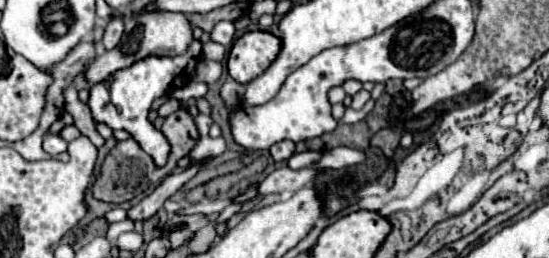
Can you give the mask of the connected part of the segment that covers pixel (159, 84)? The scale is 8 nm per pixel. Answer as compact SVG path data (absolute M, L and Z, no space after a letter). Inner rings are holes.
M193 40L189 50L181 56L175 56L175 58L147 56L145 60L139 60L137 64L123 68L121 72L115 72L107 80L95 84L89 96L89 108L91 108L93 120L103 122L113 130L127 130L137 140L137 144L153 158L155 166L165 166L171 146L167 138L163 136L163 132L155 130L155 126L149 122L149 110L157 98L165 96L167 92L191 80L199 62L199 54L201 54L201 44Z

